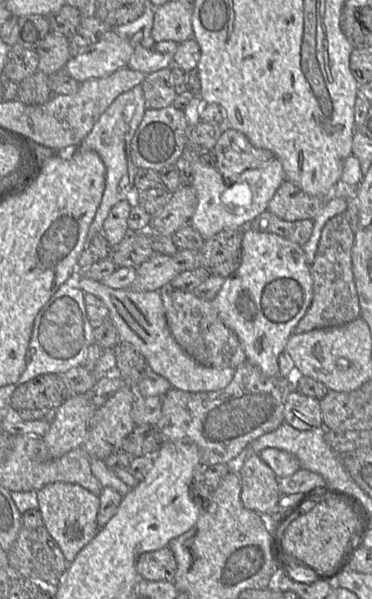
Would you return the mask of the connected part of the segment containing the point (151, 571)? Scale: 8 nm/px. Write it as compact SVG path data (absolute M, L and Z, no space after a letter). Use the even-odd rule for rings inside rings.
M165 546L141 554L136 561L136 570L139 579L173 582L177 562L172 550L169 546Z

